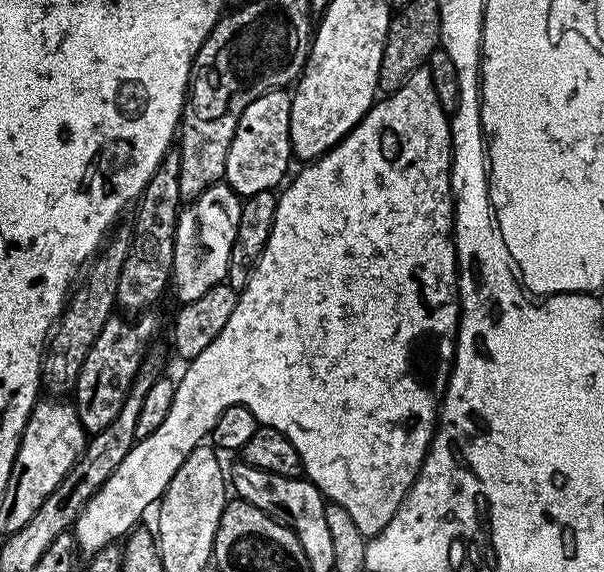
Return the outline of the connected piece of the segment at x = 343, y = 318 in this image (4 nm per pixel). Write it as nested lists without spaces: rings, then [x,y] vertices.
[[[422,67],[419,71],[415,71],[415,75],[411,75],[411,79],[407,79],[407,83],[403,83],[403,87],[399,87],[399,91],[382,96],[380,100],[372,105],[363,120],[360,121],[359,124],[357,124],[356,127],[340,141],[340,143],[333,146],[328,153],[323,154],[321,157],[316,158],[308,162],[304,167],[301,167],[305,169],[299,170],[297,178],[295,178],[293,182],[290,180],[288,184],[280,190],[277,199],[277,210],[275,211],[275,223],[271,227],[271,239],[267,239],[267,247],[263,251],[259,263],[253,269],[253,274],[247,283],[247,287],[238,292],[235,311],[231,311],[231,319],[227,319],[227,324],[223,326],[223,331],[219,331],[219,335],[211,343],[211,347],[207,347],[207,351],[202,351],[196,359],[188,362],[188,364],[184,366],[185,374],[183,374],[182,377],[179,377],[179,380],[177,381],[175,400],[171,403],[171,411],[168,413],[167,419],[163,419],[162,425],[160,425],[156,431],[151,431],[151,435],[140,438],[137,444],[131,447],[131,451],[127,451],[127,459],[123,459],[123,463],[119,463],[119,467],[115,467],[111,479],[107,479],[107,483],[103,483],[103,487],[99,487],[99,491],[95,491],[95,495],[83,507],[77,524],[74,525],[71,530],[71,532],[77,536],[77,548],[82,554],[92,555],[97,553],[103,547],[120,542],[122,538],[132,533],[135,526],[140,522],[137,520],[139,520],[149,508],[150,512],[150,510],[160,502],[162,495],[165,494],[167,487],[171,483],[171,479],[175,479],[175,471],[179,471],[179,467],[183,467],[183,459],[187,459],[187,455],[191,450],[197,445],[202,444],[202,442],[212,434],[215,423],[219,419],[219,415],[223,415],[223,411],[232,405],[247,407],[257,416],[257,420],[262,426],[279,431],[283,435],[287,435],[287,439],[291,439],[291,443],[295,443],[295,451],[299,451],[299,459],[301,460],[301,468],[304,476],[319,490],[319,492],[321,492],[321,496],[325,498],[326,502],[343,507],[343,511],[347,511],[347,515],[351,515],[351,520],[354,521],[355,527],[359,527],[359,531],[363,531],[363,535],[367,539],[374,537],[377,533],[381,533],[383,527],[387,527],[387,523],[391,523],[391,519],[399,511],[403,499],[408,495],[409,488],[416,483],[417,476],[421,470],[421,464],[425,462],[425,456],[429,454],[429,446],[433,443],[433,434],[437,428],[441,398],[445,395],[445,388],[449,382],[449,375],[453,372],[453,359],[457,348],[457,323],[461,319],[461,303],[457,300],[457,252],[453,246],[455,190],[451,183],[451,179],[449,178],[454,156],[455,150],[453,147],[453,131],[451,128],[450,114],[446,113],[445,108],[439,103],[439,95],[435,95],[435,83],[431,83],[431,71],[428,67]]]

